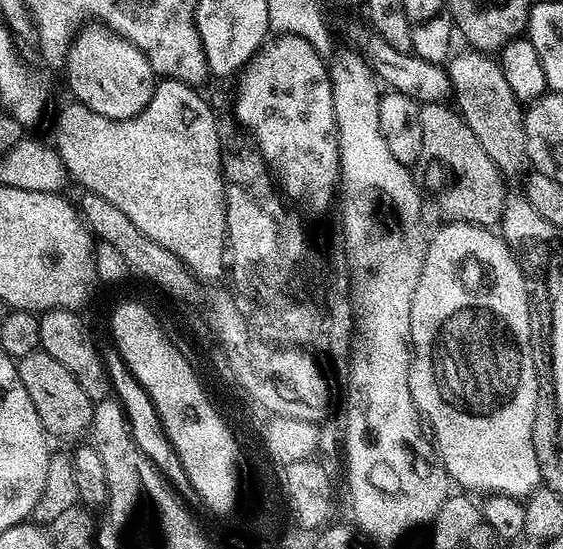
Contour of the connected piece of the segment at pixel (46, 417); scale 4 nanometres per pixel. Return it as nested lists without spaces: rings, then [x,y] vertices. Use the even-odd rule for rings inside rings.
[[[39,350],[22,357],[16,363],[16,372],[22,385],[26,385],[26,393],[30,393],[30,401],[34,401],[34,409],[38,409],[38,417],[49,436],[72,439],[91,428],[94,404],[86,397],[82,385],[74,381],[74,373],[70,373],[66,365],[54,361],[50,353]]]

